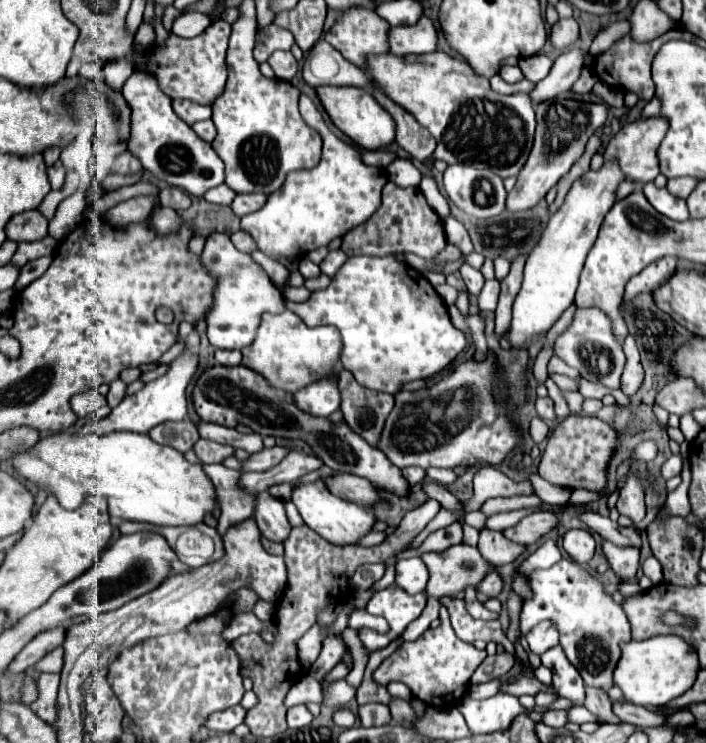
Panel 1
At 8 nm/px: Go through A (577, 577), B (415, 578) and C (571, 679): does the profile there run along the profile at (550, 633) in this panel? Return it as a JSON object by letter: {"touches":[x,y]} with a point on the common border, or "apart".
{"A":{"touches":[548,622]},"B":"apart","C":{"touches":[549,649]}}

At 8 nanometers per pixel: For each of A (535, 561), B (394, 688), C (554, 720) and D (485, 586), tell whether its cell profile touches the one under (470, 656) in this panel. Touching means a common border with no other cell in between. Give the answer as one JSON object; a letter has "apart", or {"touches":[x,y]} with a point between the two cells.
{"A":"apart","B":{"touches":[405,685]},"C":"apart","D":"apart"}

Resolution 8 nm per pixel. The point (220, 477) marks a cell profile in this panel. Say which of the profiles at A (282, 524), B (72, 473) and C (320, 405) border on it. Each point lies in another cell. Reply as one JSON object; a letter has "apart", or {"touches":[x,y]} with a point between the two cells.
{"A":{"touches":[254,505]},"B":{"touches":[210,482]},"C":"apart"}

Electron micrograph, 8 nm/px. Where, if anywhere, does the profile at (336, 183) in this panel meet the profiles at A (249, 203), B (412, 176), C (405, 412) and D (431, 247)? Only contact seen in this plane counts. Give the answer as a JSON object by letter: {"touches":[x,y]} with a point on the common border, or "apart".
{"A":{"touches":[257,210]},"B":{"touches":[386,174]},"C":"apart","D":{"touches":[371,214]}}

